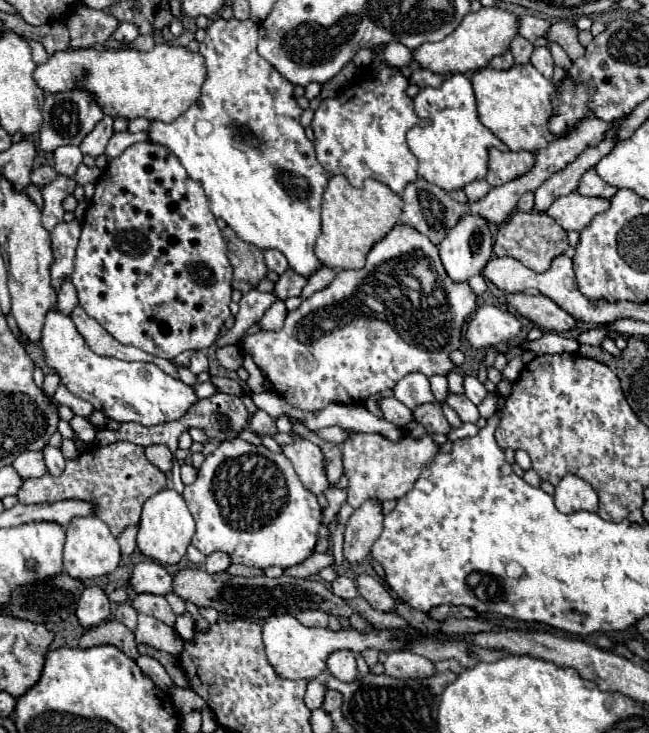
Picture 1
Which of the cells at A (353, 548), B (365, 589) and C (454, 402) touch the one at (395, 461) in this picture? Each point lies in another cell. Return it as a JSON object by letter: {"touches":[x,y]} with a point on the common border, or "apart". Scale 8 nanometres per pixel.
{"A":{"touches":[368,499]},"B":"apart","C":"apart"}

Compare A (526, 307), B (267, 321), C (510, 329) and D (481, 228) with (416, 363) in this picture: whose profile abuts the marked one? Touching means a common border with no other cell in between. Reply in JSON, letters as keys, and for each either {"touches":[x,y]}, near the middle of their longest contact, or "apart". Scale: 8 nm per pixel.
{"A":"apart","B":{"touches":[279,328]},"C":{"touches":[469,317]},"D":{"touches":[446,270]}}

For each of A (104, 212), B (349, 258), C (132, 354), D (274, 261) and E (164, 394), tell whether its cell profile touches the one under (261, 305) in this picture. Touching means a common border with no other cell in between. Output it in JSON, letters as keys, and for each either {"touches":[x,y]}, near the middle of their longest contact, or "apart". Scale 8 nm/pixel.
{"A":{"touches":[218,337]},"B":"apart","C":"apart","D":"apart","E":"apart"}

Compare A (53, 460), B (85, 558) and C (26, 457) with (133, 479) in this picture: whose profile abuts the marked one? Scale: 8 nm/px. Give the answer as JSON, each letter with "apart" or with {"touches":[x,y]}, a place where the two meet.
{"A":{"touches":[60,473]},"B":{"touches":[107,525]},"C":{"touches":[36,477]}}

